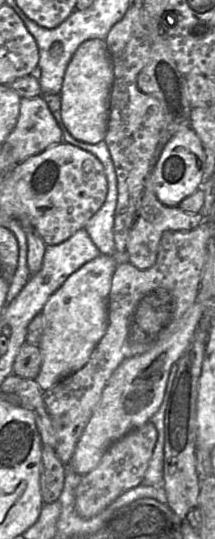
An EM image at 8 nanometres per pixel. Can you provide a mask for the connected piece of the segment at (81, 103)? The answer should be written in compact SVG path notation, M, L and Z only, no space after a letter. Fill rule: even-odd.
M89 39L73 54L60 92L61 120L76 140L95 144L104 141L108 127L110 94L114 73L105 40Z

